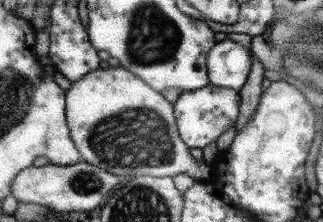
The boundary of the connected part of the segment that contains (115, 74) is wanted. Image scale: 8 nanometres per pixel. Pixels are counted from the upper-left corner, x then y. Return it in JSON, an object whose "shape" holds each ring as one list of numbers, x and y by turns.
{"shape":[[124,67,90,72,72,82,66,96,69,129,82,159,118,176,174,177,187,173,195,181,212,180,213,165,196,163,174,123,176,110,160,92]]}

